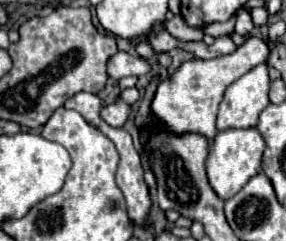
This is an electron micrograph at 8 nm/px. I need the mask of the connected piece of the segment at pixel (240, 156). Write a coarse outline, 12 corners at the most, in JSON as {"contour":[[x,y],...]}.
{"contour":[[256,128],[214,136],[206,172],[228,200],[260,172]]}

